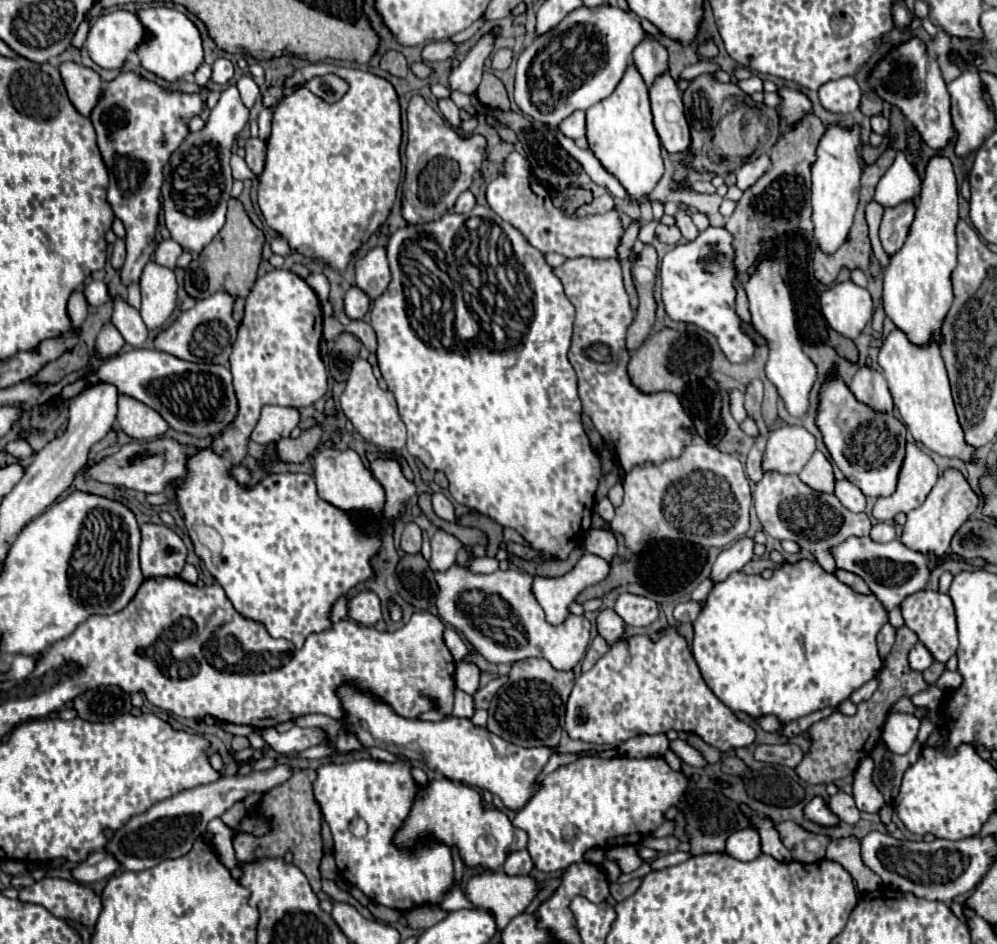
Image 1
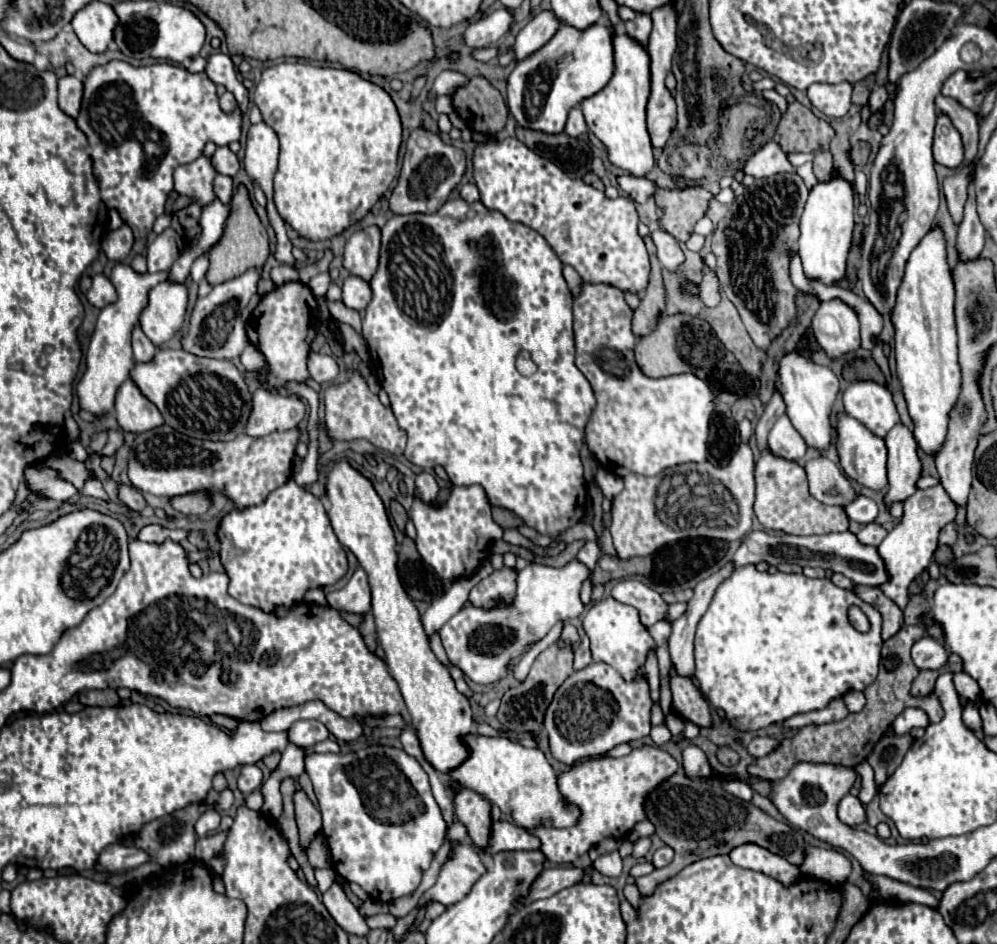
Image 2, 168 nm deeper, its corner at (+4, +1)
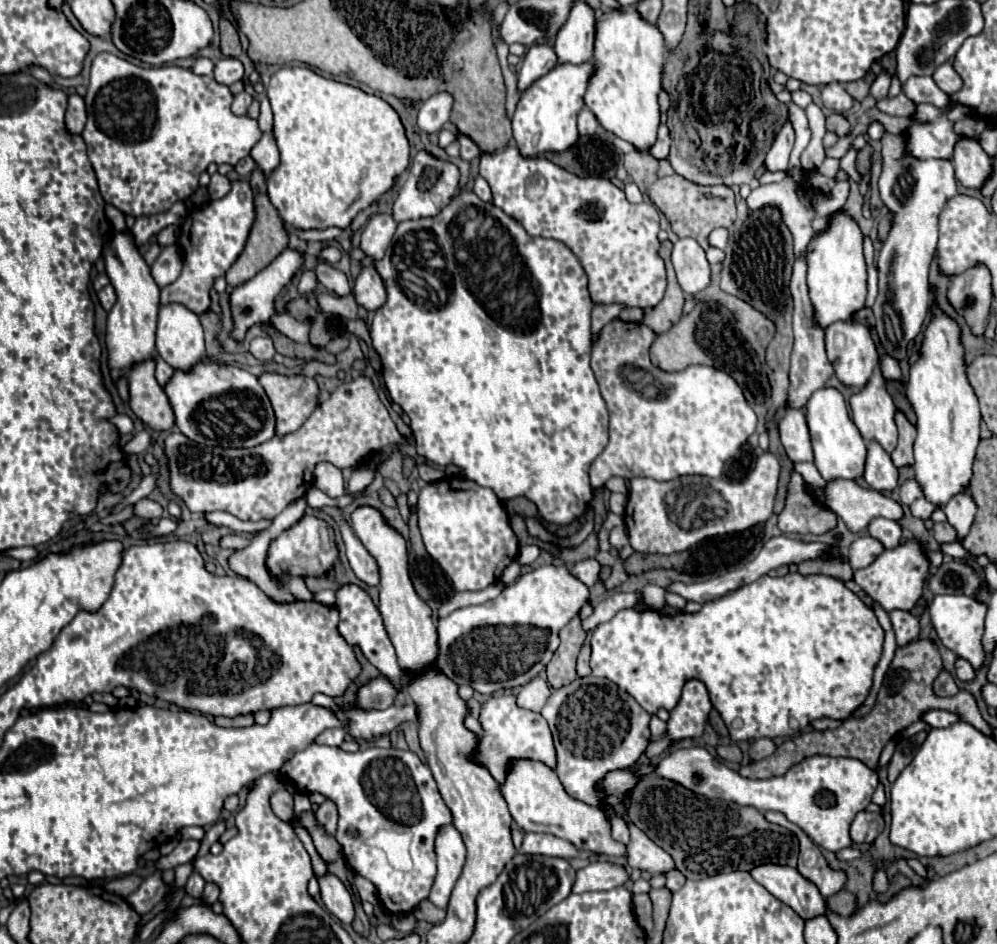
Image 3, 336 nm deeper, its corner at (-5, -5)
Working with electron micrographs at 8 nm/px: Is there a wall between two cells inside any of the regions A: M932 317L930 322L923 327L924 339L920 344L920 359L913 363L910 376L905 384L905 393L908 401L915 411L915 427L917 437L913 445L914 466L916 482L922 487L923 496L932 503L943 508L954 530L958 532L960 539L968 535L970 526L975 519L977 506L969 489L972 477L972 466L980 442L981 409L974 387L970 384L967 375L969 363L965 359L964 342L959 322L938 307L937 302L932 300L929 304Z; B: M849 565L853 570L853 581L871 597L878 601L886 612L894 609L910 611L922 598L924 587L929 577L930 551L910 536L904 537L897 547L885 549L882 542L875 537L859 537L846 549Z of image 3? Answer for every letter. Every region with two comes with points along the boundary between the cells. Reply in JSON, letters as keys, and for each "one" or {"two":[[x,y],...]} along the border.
{"A":{"two":[[968,486],[964,486],[957,492],[943,508]]},"B":{"two":[[884,548],[865,567],[853,570]]}}

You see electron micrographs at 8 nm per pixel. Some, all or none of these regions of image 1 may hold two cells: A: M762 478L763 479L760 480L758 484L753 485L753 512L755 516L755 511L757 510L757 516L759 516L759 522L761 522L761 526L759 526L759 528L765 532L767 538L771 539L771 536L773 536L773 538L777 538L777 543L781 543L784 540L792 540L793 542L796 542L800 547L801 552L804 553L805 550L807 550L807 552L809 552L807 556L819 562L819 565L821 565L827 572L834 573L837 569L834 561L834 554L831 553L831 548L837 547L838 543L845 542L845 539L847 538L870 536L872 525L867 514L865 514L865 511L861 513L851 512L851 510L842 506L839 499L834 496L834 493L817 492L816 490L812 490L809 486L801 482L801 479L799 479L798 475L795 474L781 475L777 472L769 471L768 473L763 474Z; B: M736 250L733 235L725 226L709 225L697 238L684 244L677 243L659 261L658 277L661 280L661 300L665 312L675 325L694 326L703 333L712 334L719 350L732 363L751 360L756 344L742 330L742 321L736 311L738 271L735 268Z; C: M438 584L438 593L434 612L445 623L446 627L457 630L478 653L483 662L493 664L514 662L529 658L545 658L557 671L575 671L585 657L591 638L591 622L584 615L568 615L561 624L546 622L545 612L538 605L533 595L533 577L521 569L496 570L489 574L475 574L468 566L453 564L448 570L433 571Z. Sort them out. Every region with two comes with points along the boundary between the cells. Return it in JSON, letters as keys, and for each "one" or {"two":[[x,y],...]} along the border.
{"A":"one","B":"one","C":"one"}

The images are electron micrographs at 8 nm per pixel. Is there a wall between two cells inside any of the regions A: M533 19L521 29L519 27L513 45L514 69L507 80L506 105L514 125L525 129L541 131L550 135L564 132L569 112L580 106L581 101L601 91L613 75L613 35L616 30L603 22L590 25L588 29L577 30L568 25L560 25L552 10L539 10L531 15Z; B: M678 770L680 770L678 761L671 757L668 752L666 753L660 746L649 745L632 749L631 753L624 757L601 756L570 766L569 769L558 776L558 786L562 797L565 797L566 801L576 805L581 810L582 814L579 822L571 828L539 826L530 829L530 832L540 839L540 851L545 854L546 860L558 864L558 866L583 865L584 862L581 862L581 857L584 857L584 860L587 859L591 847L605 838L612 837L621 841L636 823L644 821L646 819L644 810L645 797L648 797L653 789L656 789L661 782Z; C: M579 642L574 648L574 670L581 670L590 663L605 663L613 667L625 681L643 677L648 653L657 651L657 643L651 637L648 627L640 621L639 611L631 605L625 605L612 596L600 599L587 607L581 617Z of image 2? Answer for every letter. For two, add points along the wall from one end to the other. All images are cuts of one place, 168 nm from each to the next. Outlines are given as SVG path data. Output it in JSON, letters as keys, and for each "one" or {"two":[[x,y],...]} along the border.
{"A":{"two":[[560,25],[552,36],[537,50],[514,63]]},"B":"one","C":{"two":[[581,631],[588,638],[592,662]]}}

